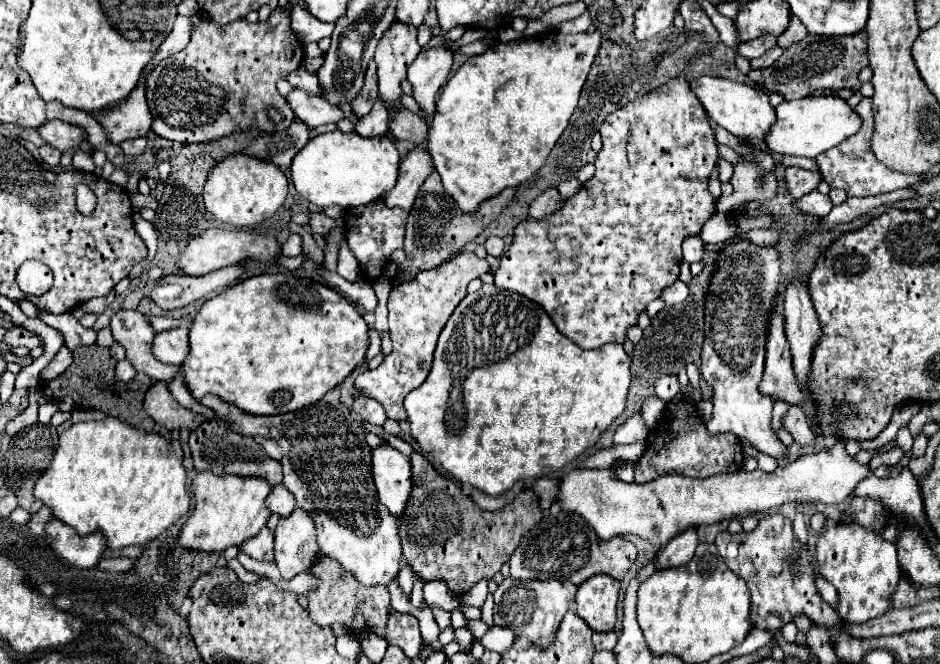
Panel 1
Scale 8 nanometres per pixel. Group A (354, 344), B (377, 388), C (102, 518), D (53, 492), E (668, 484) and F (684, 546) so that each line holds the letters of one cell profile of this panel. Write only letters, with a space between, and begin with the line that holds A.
A
B
C D
E
F

